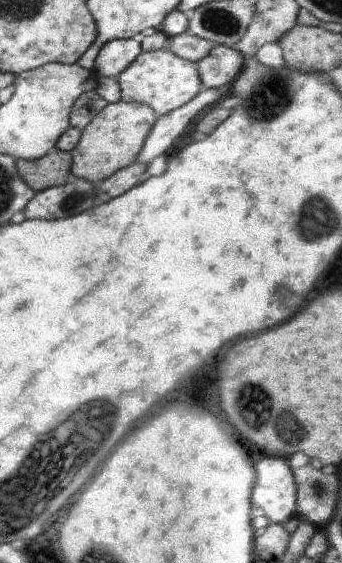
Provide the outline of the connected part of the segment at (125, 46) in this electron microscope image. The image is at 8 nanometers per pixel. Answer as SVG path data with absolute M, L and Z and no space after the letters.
M133 38L108 41L94 59L93 71L97 76L117 79L141 52L140 43Z

